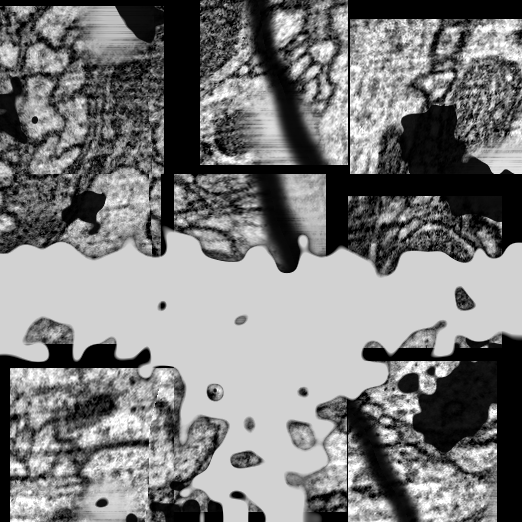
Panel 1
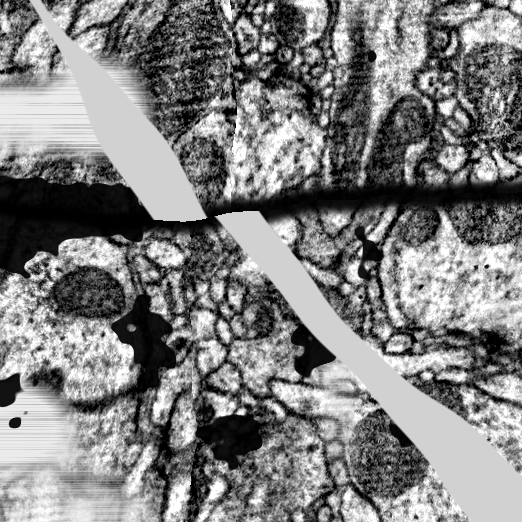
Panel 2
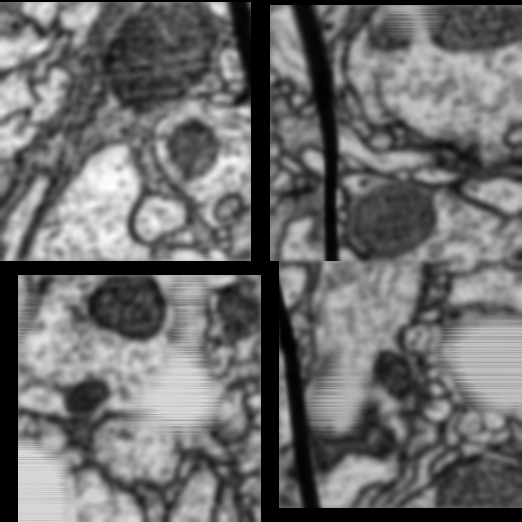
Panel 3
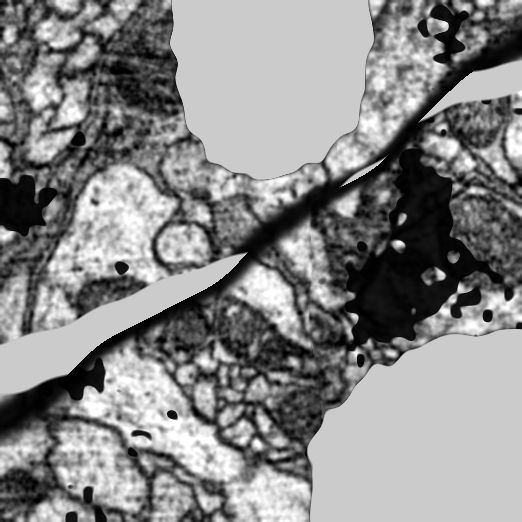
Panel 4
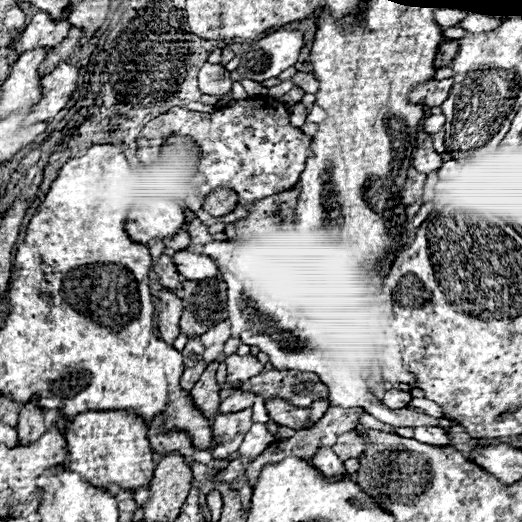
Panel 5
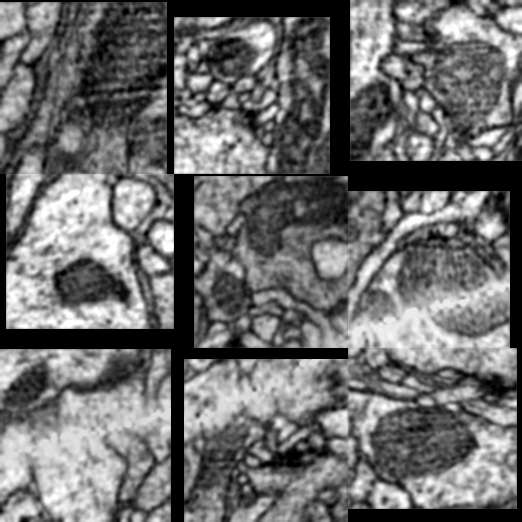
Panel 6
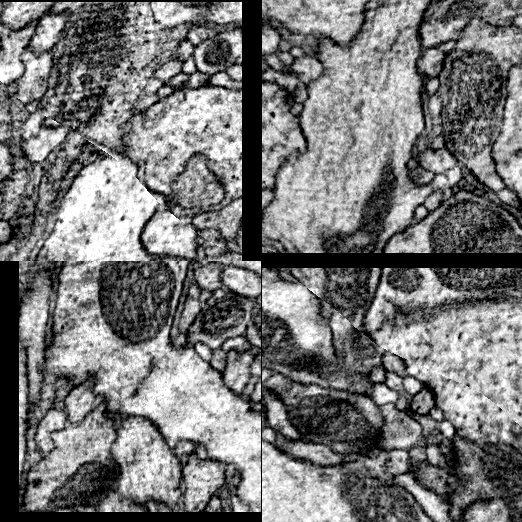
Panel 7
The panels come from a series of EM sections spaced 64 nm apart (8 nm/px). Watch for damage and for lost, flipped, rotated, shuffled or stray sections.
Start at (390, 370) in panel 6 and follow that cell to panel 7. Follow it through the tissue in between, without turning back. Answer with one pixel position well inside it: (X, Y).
(422, 403)

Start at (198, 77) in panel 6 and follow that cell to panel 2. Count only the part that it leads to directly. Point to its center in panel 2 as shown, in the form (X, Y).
(269, 46)

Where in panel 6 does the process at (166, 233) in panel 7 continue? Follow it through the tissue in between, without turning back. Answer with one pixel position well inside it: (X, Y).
(132, 200)

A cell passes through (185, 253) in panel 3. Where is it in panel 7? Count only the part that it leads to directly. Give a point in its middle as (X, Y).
(245, 283)

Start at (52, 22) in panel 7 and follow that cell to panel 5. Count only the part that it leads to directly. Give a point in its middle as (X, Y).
(62, 52)

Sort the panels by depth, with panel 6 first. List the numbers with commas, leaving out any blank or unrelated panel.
6, 2, 3, 5, 1, 4, 7

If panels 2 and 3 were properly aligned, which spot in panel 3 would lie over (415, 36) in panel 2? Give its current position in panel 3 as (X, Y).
(398, 293)

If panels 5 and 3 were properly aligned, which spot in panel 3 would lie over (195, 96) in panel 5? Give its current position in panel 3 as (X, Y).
(210, 87)

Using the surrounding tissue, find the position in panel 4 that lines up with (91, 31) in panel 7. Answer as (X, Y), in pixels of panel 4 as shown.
(138, 60)

